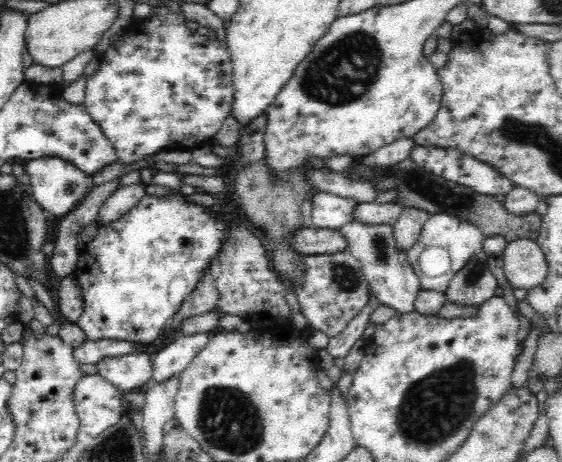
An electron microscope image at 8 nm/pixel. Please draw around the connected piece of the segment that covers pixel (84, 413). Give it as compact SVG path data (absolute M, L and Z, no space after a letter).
M98 373L80 378L74 386L80 432L95 438L117 425L126 414L122 396L123 392Z

